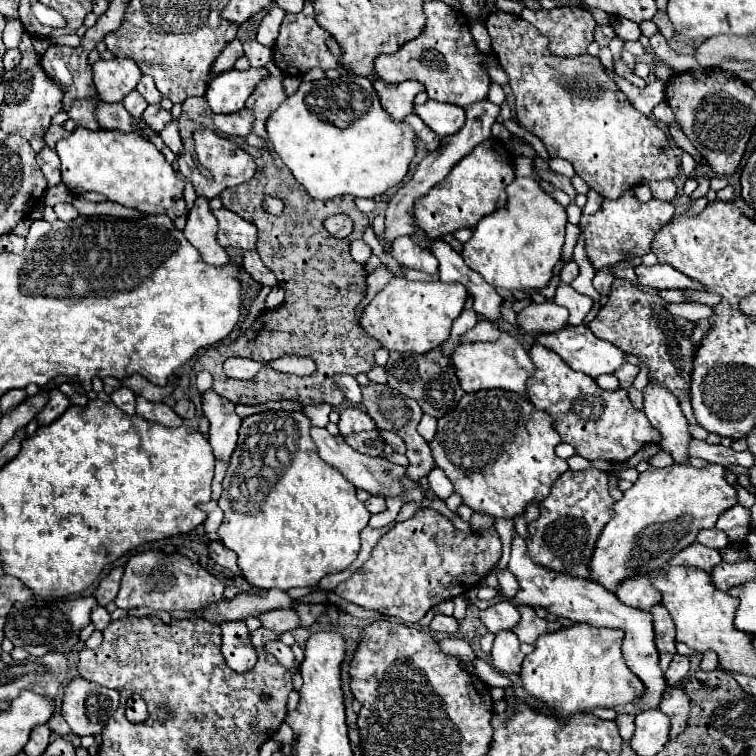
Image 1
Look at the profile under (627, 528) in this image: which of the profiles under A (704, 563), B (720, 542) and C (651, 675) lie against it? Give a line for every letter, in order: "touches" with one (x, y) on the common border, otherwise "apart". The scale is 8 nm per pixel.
A: touches (679, 551)
B: touches (703, 529)
C: touches (602, 586)

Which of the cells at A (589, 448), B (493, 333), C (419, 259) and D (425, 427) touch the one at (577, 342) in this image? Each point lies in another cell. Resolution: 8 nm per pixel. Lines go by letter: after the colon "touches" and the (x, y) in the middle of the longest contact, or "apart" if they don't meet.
A: touches (564, 361)
B: apart
C: apart
D: apart

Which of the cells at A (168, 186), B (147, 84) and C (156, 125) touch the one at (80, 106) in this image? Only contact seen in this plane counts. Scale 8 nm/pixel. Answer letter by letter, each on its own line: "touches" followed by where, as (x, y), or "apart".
A: touches (85, 128)
B: apart
C: apart

